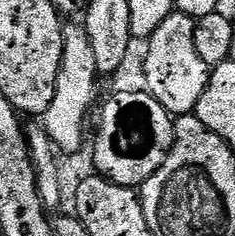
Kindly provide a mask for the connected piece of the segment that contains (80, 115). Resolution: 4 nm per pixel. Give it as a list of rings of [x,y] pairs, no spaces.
[[[67,25],[63,29],[64,56],[60,64],[60,76],[56,76],[56,96],[52,96],[52,104],[48,104],[48,112],[44,116],[44,129],[54,142],[55,151],[66,154],[78,154],[82,145],[87,145],[86,117],[94,106],[94,97],[98,94],[100,75],[96,68],[96,55],[92,53],[92,44],[88,40],[85,29],[81,25]]]

